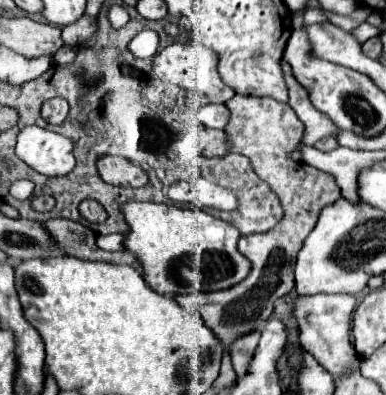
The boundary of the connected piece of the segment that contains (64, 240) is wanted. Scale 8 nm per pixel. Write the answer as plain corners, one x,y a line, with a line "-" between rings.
48,219
46,229
56,239
56,243
72,257
76,255
78,259
104,261
104,263
114,263
114,265
124,263
124,265
136,267
144,275
140,261
136,261
136,257
128,249
122,249
122,251
116,251
116,253
102,251
96,245
96,233
82,223
76,223
76,221
70,221
70,219

